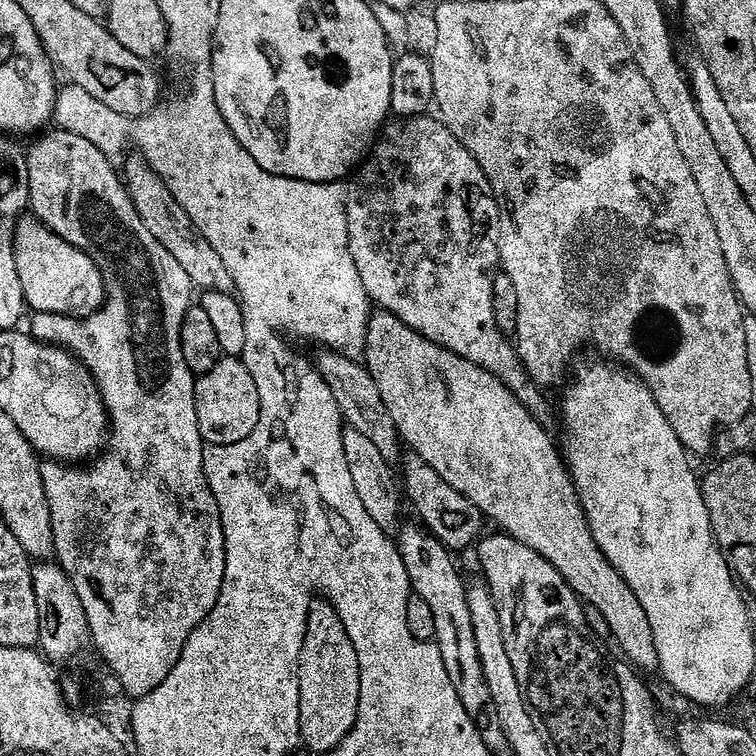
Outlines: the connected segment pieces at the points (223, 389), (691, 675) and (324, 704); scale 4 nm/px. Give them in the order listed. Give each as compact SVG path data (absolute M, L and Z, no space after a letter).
M221 359L214 370L197 379L196 414L200 439L205 445L225 448L254 434L254 426L258 426L260 417L260 399L258 386L254 386L254 378L250 378L250 370L246 370L243 359Z
M615 363L612 364L582 365L577 370L572 385L565 390L563 460L567 465L569 475L572 476L572 484L576 488L576 497L580 500L581 507L584 508L584 517L588 520L588 529L592 532L594 542L600 547L601 554L604 555L604 559L608 560L610 566L620 572L621 579L633 591L634 598L638 600L642 610L646 612L654 646L657 650L657 660L660 663L658 672L659 675L662 674L668 679L667 687L696 706L699 706L699 704L728 703L731 705L754 679L751 675L752 642L740 599L736 596L736 592L732 590L728 574L724 570L723 560L720 560L716 555L715 548L709 540L707 516L705 516L703 504L700 503L699 492L696 491L696 486L693 484L693 479L698 474L697 469L692 469L688 465L690 454L684 449L684 444L678 438L674 428L670 426L666 414L662 414L652 389L635 372L625 370Z
M332 606L324 607L326 608L316 608L313 612L311 609L307 613L304 637L299 644L298 663L294 669L294 679L300 687L299 739L304 739L305 746L312 752L330 754L348 737L356 721L360 697L360 667L358 654L355 653L339 613Z

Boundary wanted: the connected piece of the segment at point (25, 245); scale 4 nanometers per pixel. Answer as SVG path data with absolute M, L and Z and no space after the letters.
M21 215L16 222L14 243L18 282L25 305L31 311L33 308L36 312L45 312L51 318L87 318L100 311L106 299L100 267L85 252L51 232L35 215Z

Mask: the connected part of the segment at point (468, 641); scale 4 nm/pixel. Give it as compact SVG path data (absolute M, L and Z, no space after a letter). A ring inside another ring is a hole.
M413 524L406 525L400 532L400 557L404 560L408 576L412 580L412 591L422 594L426 601L434 642L440 648L442 658L446 662L446 670L454 682L457 697L467 712L479 714L484 707L489 707L490 701L480 655L474 642L466 586L460 582L460 572L452 561L453 553L423 527Z

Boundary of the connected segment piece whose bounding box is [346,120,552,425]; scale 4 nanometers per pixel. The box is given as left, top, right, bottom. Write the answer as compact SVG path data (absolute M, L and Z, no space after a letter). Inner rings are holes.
M424 120L421 124L408 124L405 128L396 128L392 133L387 136L387 134L381 135L379 139L377 139L374 147L369 151L365 161L360 165L358 171L351 177L350 183L347 185L346 191L348 193L348 201L346 202L346 218L348 219L348 249L350 250L350 254L354 260L354 266L358 270L358 278L362 278L362 286L366 290L366 294L368 295L369 301L377 309L389 312L392 316L396 316L397 319L401 321L406 327L410 330L417 332L422 338L429 340L430 342L437 344L438 347L444 348L447 352L452 352L458 358L465 360L466 362L473 364L474 366L478 366L482 370L489 372L494 378L498 380L502 384L502 386L506 387L516 396L520 405L529 412L539 424L547 425L549 423L548 419L552 416L552 408L548 405L548 400L543 396L543 392L539 385L533 383L531 379L528 377L528 371L526 370L526 366L522 362L522 358L520 357L519 352L516 350L515 343L510 342L509 337L508 340L504 337L504 332L500 329L500 324L496 321L496 272L498 276L498 269L500 268L500 241L502 239L502 223L500 224L500 216L502 220L502 205L499 200L496 199L495 194L492 192L492 187L490 186L488 179L486 178L484 171L478 166L478 162L475 158L473 158L465 148L462 147L459 142L452 137L452 133L448 131L447 128L441 126L439 123L431 124L430 121Z

